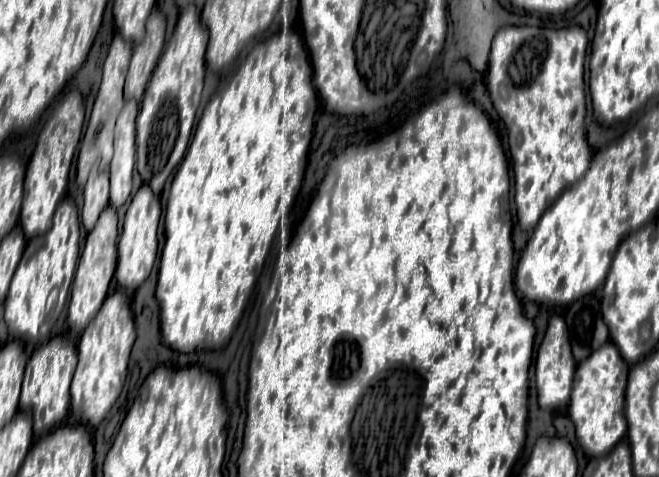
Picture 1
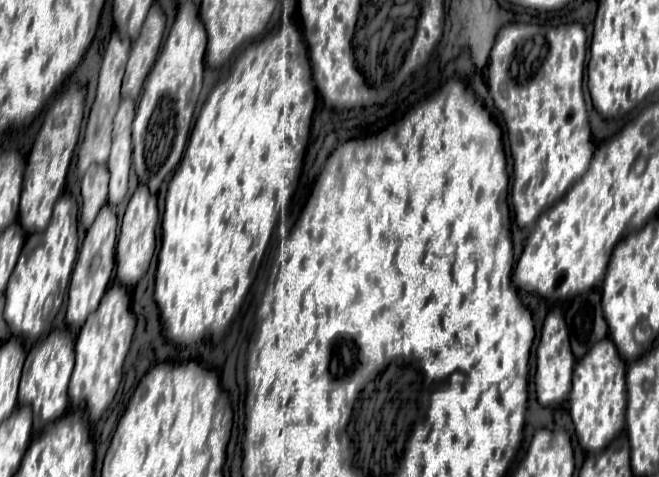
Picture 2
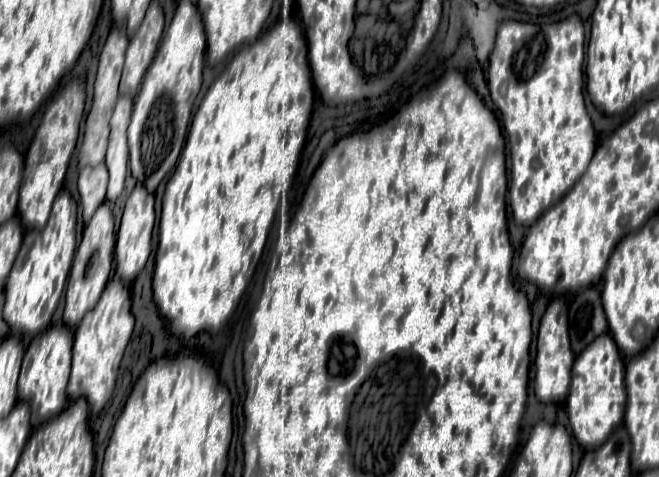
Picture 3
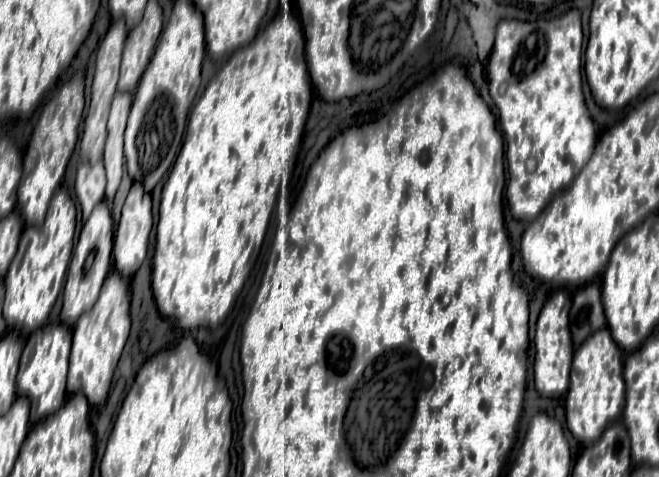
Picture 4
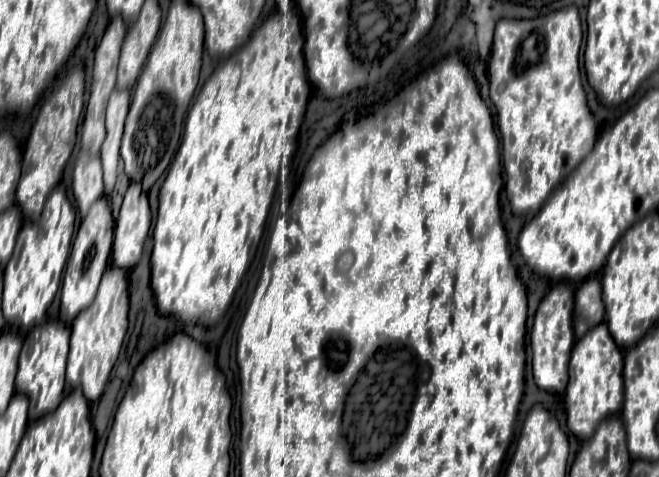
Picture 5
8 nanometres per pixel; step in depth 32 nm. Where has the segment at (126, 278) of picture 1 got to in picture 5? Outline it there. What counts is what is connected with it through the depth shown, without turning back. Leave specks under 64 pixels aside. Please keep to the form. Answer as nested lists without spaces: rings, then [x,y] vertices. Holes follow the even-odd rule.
[[[130,182],[114,228],[114,244],[112,244],[114,266],[124,270],[132,270],[136,266],[150,230],[150,222],[152,216],[148,198],[138,182]]]

